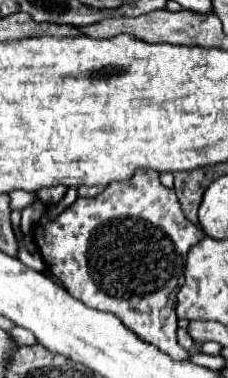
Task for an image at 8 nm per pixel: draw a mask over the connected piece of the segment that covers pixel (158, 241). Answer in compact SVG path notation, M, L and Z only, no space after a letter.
M150 169L136 171L130 181L116 181L114 185L108 185L96 197L78 197L54 219L48 219L44 213L40 225L32 229L32 239L46 267L66 285L66 291L72 297L80 299L86 307L114 313L142 341L180 361L186 361L190 353L176 341L176 293L182 279L186 253L200 241L200 237L204 239L206 233L184 217L174 189L166 189L158 181L158 173Z

